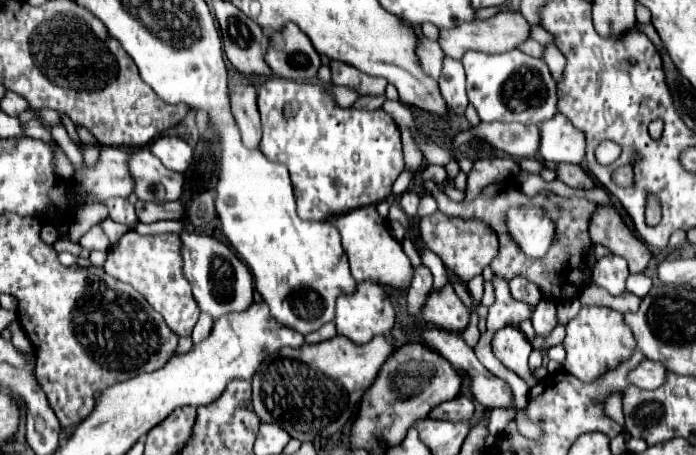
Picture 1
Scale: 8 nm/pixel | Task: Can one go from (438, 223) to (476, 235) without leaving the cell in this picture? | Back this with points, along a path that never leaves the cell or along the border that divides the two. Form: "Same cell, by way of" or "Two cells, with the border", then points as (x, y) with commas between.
Same cell, by way of (454, 241)

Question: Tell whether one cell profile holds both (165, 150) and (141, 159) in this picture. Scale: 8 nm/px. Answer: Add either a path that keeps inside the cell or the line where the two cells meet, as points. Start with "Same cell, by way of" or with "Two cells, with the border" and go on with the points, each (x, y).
Two cells, with the border (148, 148), (166, 168), (174, 170), (174, 172), (185, 173)

